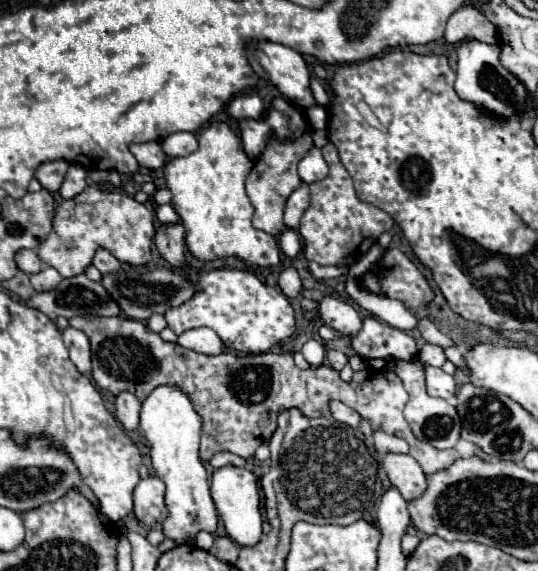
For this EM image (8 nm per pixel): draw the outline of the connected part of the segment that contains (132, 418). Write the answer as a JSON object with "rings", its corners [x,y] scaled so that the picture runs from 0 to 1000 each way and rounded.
{"rings":[[[223,685],[216,692],[216,730],[227,737],[234,755],[257,748],[257,723],[260,723],[260,702],[238,685]]]}

